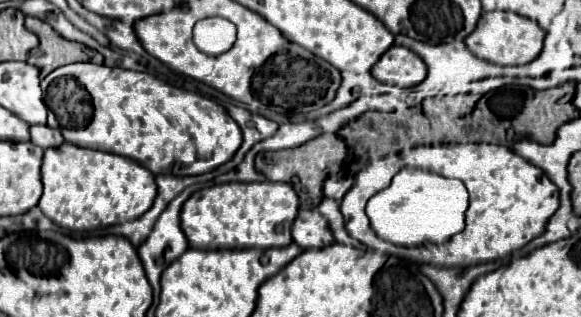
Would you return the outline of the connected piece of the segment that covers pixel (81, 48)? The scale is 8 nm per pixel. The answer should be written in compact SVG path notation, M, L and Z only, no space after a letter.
M27 16L25 26L39 36L39 46L35 50L31 50L31 56L27 62L37 64L37 68L41 68L43 78L59 66L91 60L91 54L85 44L65 40L47 22Z

